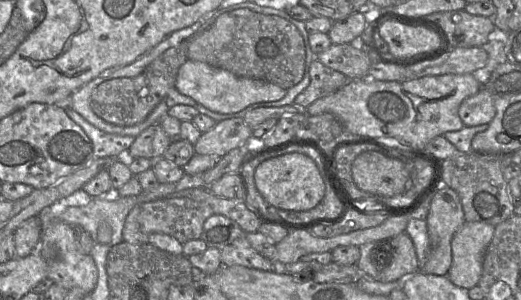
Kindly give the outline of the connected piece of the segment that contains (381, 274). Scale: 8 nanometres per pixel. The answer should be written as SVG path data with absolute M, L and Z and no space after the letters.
M406 232L380 242L378 246L378 252L382 255L382 266L372 279L388 283L419 270L413 241Z

